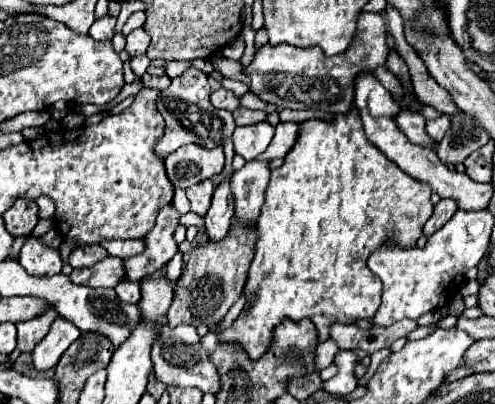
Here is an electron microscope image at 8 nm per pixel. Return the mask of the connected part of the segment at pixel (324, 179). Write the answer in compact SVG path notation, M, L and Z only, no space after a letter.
M356 106L348 114L336 114L332 120L310 118L298 124L298 138L292 150L284 156L284 164L272 170L266 188L264 210L258 218L256 254L248 270L246 296L256 294L256 302L242 312L226 330L210 326L224 342L238 342L252 360L260 358L270 346L272 330L284 318L312 318L318 328L320 342L328 340L328 328L334 322L352 324L358 318L372 318L380 306L380 280L368 270L368 256L384 242L396 248L414 248L422 234L422 226L432 216L430 186L412 180L406 172L388 160L372 142L364 138L362 122Z

